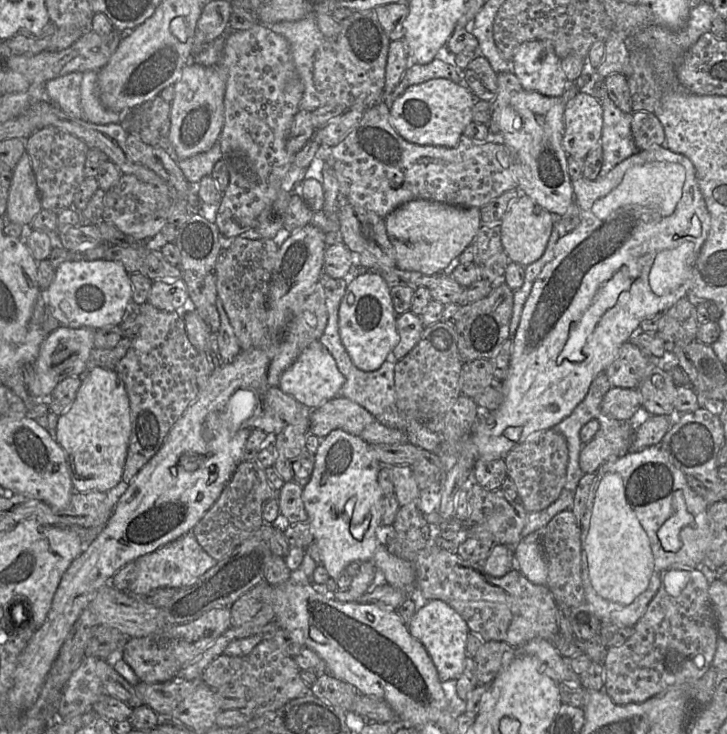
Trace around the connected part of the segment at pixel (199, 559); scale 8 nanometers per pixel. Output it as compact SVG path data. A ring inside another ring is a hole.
M192 531L133 562L137 566L137 575L128 591L136 595L145 595L158 588L189 586L218 563L202 548Z

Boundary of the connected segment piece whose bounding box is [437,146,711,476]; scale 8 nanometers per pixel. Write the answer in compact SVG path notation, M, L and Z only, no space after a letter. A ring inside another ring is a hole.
M665 146L652 147L648 150L638 151L630 156L604 177L599 177L593 181L581 177L571 182L573 201L580 209L580 223L573 231L559 238L554 247L551 260L544 265L542 271L535 279L531 292L525 301L520 322L512 340L508 375L502 381L502 403L495 410L479 410L478 408L476 421L466 436L455 443L448 443L444 440L441 443L437 455L442 464L444 476L454 467L459 459L504 459L513 448L522 444L534 433L552 429L560 421L569 416L575 407L585 398L592 381L597 375L604 373L608 366L616 359L621 346L625 342L630 341L635 333L640 330L640 324L644 319L655 314L662 314L678 300L689 296L693 268L710 231L711 216L698 186L695 167L686 156L675 153ZM693 216L697 216L701 222L702 231L697 238L689 235ZM647 253L656 255L652 268L641 265L641 257Z

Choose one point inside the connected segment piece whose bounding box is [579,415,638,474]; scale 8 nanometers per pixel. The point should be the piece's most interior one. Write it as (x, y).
(613, 439)

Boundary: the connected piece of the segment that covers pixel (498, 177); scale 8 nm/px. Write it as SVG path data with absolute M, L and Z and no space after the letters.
M384 100L367 109L359 123L340 143L332 147L320 145L315 157L333 166L349 203L373 211L382 218L414 199L481 208L504 192L518 188L509 165L508 149L498 139L489 138L483 142L476 142L462 134L457 146L453 148L411 143L394 129L390 122L390 109Z

